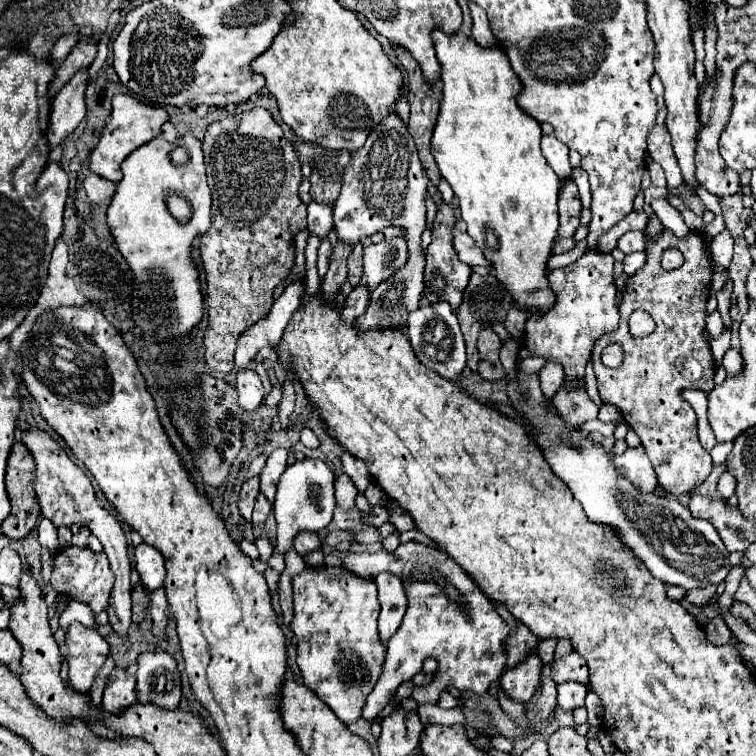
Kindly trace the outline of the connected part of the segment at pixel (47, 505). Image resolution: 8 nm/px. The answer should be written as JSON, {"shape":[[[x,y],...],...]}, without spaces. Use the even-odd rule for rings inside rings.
{"shape":[[[39,428],[23,430],[21,438],[23,438],[23,444],[27,446],[27,450],[35,458],[37,470],[35,470],[33,490],[35,490],[37,502],[41,506],[41,516],[49,518],[53,524],[57,524],[57,528],[73,526],[73,524],[85,526],[103,544],[103,552],[107,554],[107,558],[111,562],[111,570],[115,572],[115,586],[113,586],[113,592],[109,598],[109,608],[107,608],[109,624],[113,626],[113,630],[117,630],[117,634],[125,636],[131,626],[131,584],[129,584],[131,562],[127,556],[127,540],[125,540],[125,534],[123,534],[117,518],[99,506],[89,476],[69,458],[69,454],[65,452],[65,448],[59,442],[55,442],[47,432],[43,432]]]}

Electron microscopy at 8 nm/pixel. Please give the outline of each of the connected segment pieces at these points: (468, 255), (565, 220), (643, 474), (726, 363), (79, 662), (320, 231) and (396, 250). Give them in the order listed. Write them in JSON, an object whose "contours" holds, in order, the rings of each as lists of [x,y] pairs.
{"contours":[[[[459,226],[453,228],[453,248],[455,248],[461,262],[465,262],[469,266],[489,266],[489,262],[483,260],[481,250],[473,242],[473,238],[469,238],[467,232],[461,230]]],[[[567,180],[563,190],[559,192],[559,236],[561,238],[571,238],[579,226],[579,212],[581,212],[581,200],[579,200],[579,192],[575,182]]],[[[641,446],[629,448],[621,456],[613,454],[613,464],[617,466],[617,470],[623,476],[629,476],[629,480],[633,480],[633,484],[637,484],[637,488],[641,488],[641,492],[653,492],[657,488],[655,470]]],[[[727,350],[722,365],[727,370],[727,374],[737,374],[737,372],[741,372],[743,358],[741,358],[741,354],[737,350]]],[[[73,622],[65,634],[65,646],[71,686],[77,692],[87,694],[95,680],[95,674],[109,654],[109,644],[99,636],[95,628]]],[[[311,202],[309,204],[307,230],[311,234],[317,234],[319,238],[325,238],[331,228],[333,228],[333,208],[331,206],[321,206],[317,202]]],[[[389,238],[379,244],[369,244],[363,250],[363,268],[365,268],[365,284],[369,290],[377,288],[381,280],[393,276],[401,264],[407,260],[407,244],[403,238]]]]}

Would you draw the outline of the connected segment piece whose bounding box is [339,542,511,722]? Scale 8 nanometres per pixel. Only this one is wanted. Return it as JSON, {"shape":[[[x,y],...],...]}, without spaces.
{"shape":[[[405,542],[395,552],[341,552],[345,568],[362,578],[374,579],[381,572],[393,572],[403,578],[409,608],[393,638],[387,644],[385,666],[379,682],[363,706],[361,718],[373,722],[383,708],[395,696],[399,684],[411,682],[421,672],[421,664],[427,656],[439,662],[437,676],[431,684],[415,688],[415,700],[419,704],[437,704],[439,694],[455,686],[457,690],[485,694],[505,670],[505,640],[509,636],[509,624],[497,614],[491,600],[479,590],[479,586],[459,568],[459,564],[447,554],[427,548],[417,542]]]}

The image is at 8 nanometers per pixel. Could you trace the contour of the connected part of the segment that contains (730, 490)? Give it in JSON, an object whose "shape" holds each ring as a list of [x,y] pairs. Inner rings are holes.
{"shape":[[[725,472],[721,478],[719,478],[719,484],[717,484],[717,492],[721,498],[731,498],[735,494],[735,486],[737,486],[737,480],[731,472]]]}

